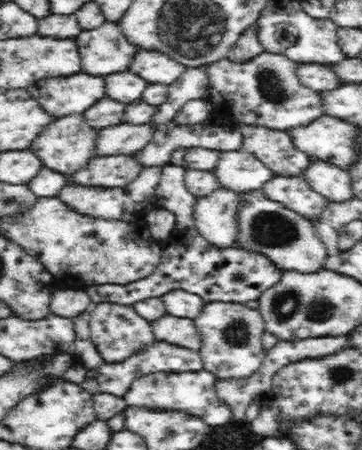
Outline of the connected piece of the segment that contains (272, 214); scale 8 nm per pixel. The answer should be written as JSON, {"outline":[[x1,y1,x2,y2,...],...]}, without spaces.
{"outline":[[260,190,242,193,242,196,245,196,246,201,241,207,240,236,235,247,242,247,250,251,262,253,283,270,310,274,326,268,328,248,322,242,322,238,317,233,317,229,314,228,312,220,305,219,302,214,288,209,282,203,270,200]]}

